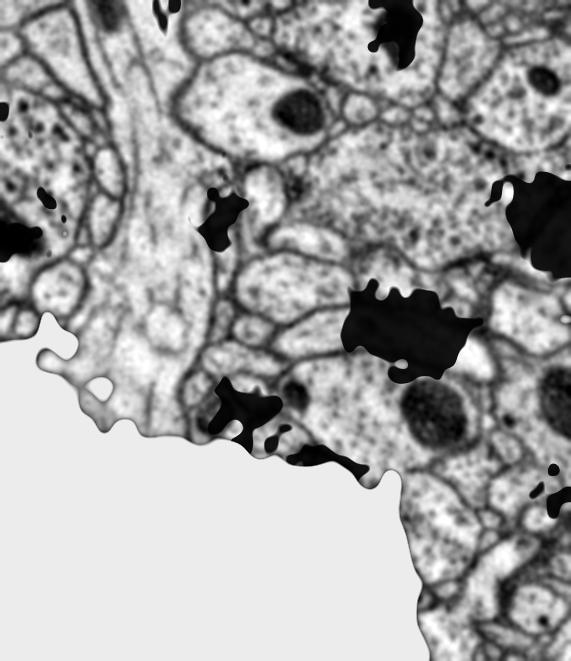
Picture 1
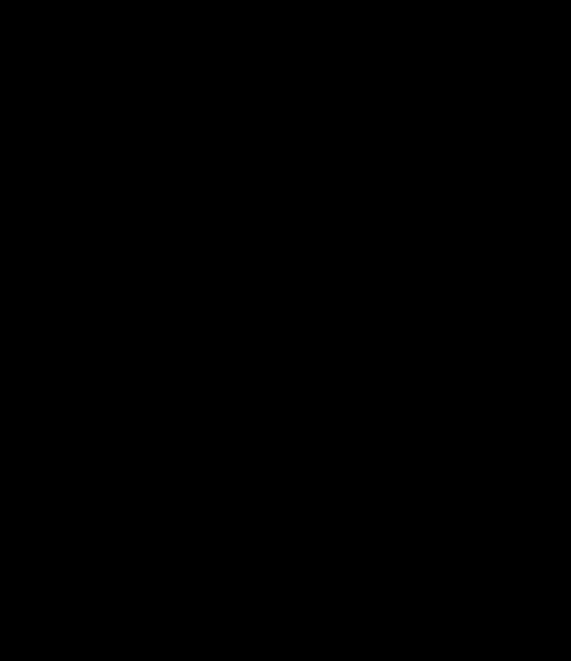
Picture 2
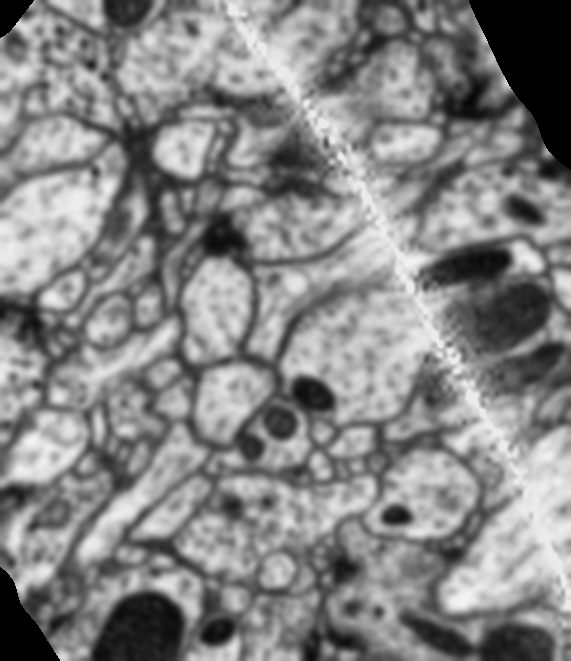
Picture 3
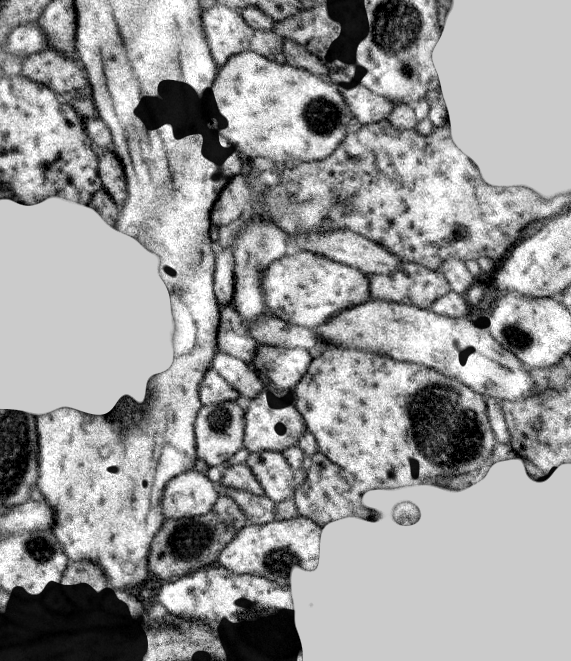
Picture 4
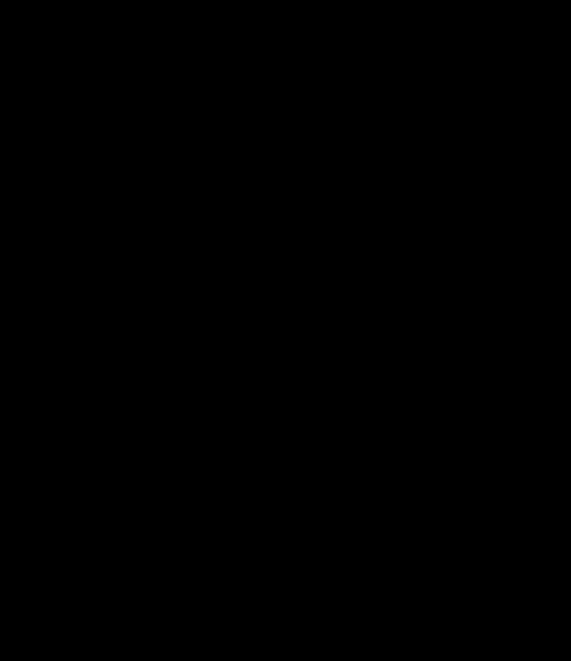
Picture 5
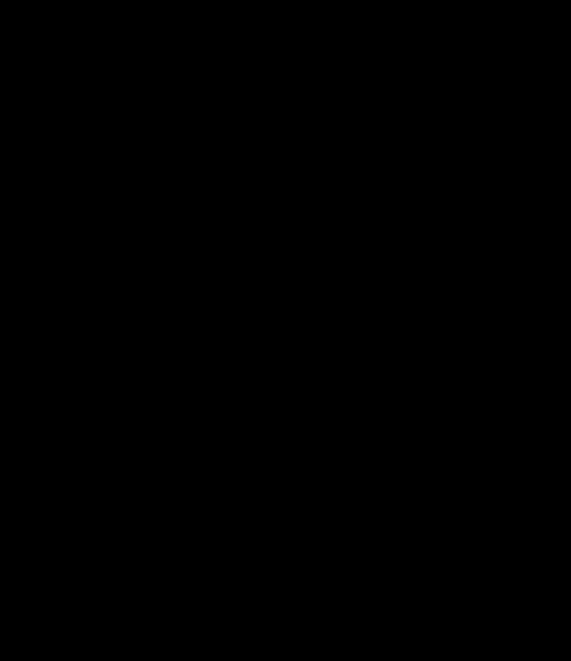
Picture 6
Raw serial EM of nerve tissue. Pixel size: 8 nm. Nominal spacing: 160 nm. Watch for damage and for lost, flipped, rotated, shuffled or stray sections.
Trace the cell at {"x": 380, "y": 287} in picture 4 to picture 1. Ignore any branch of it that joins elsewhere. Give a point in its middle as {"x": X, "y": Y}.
{"x": 383, "y": 277}

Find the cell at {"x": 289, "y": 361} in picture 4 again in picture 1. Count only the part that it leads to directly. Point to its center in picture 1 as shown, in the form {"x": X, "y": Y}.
{"x": 228, "y": 357}

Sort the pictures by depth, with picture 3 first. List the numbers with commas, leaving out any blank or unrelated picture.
3, 1, 4

